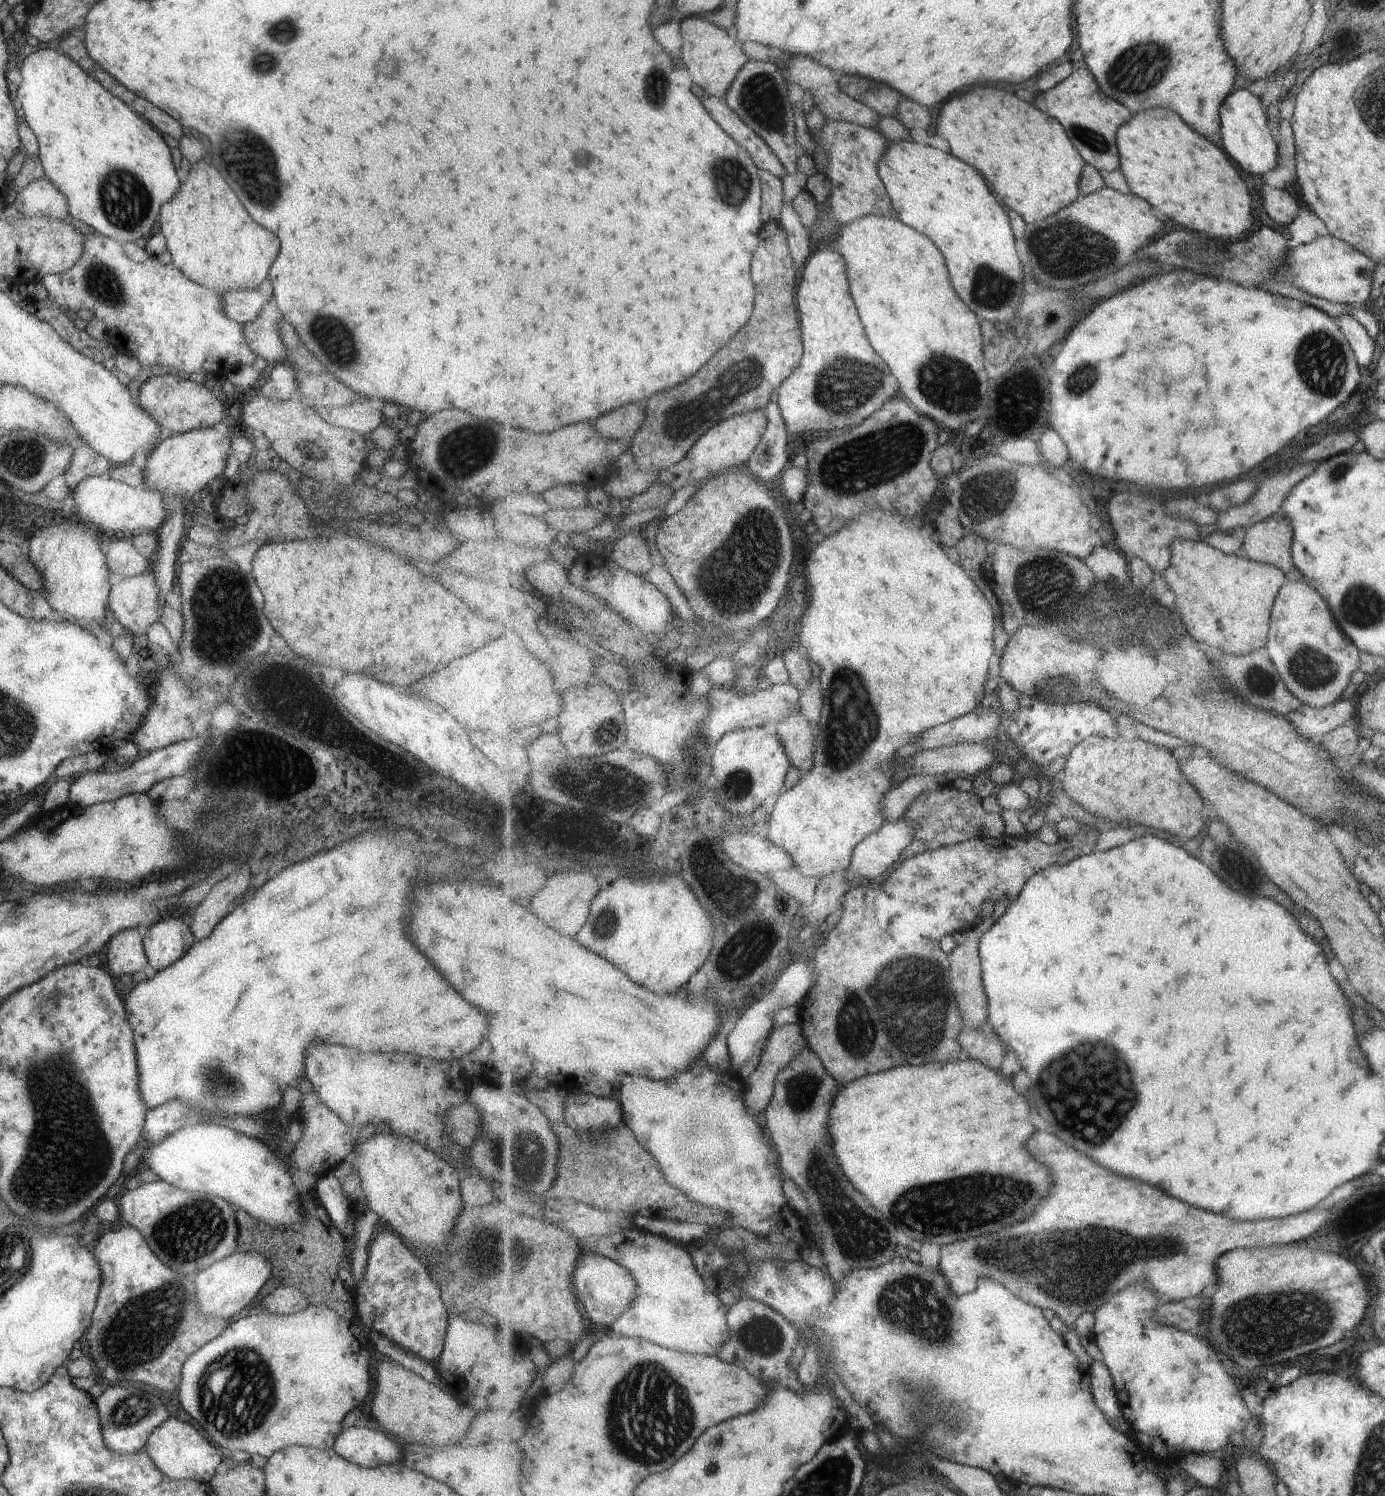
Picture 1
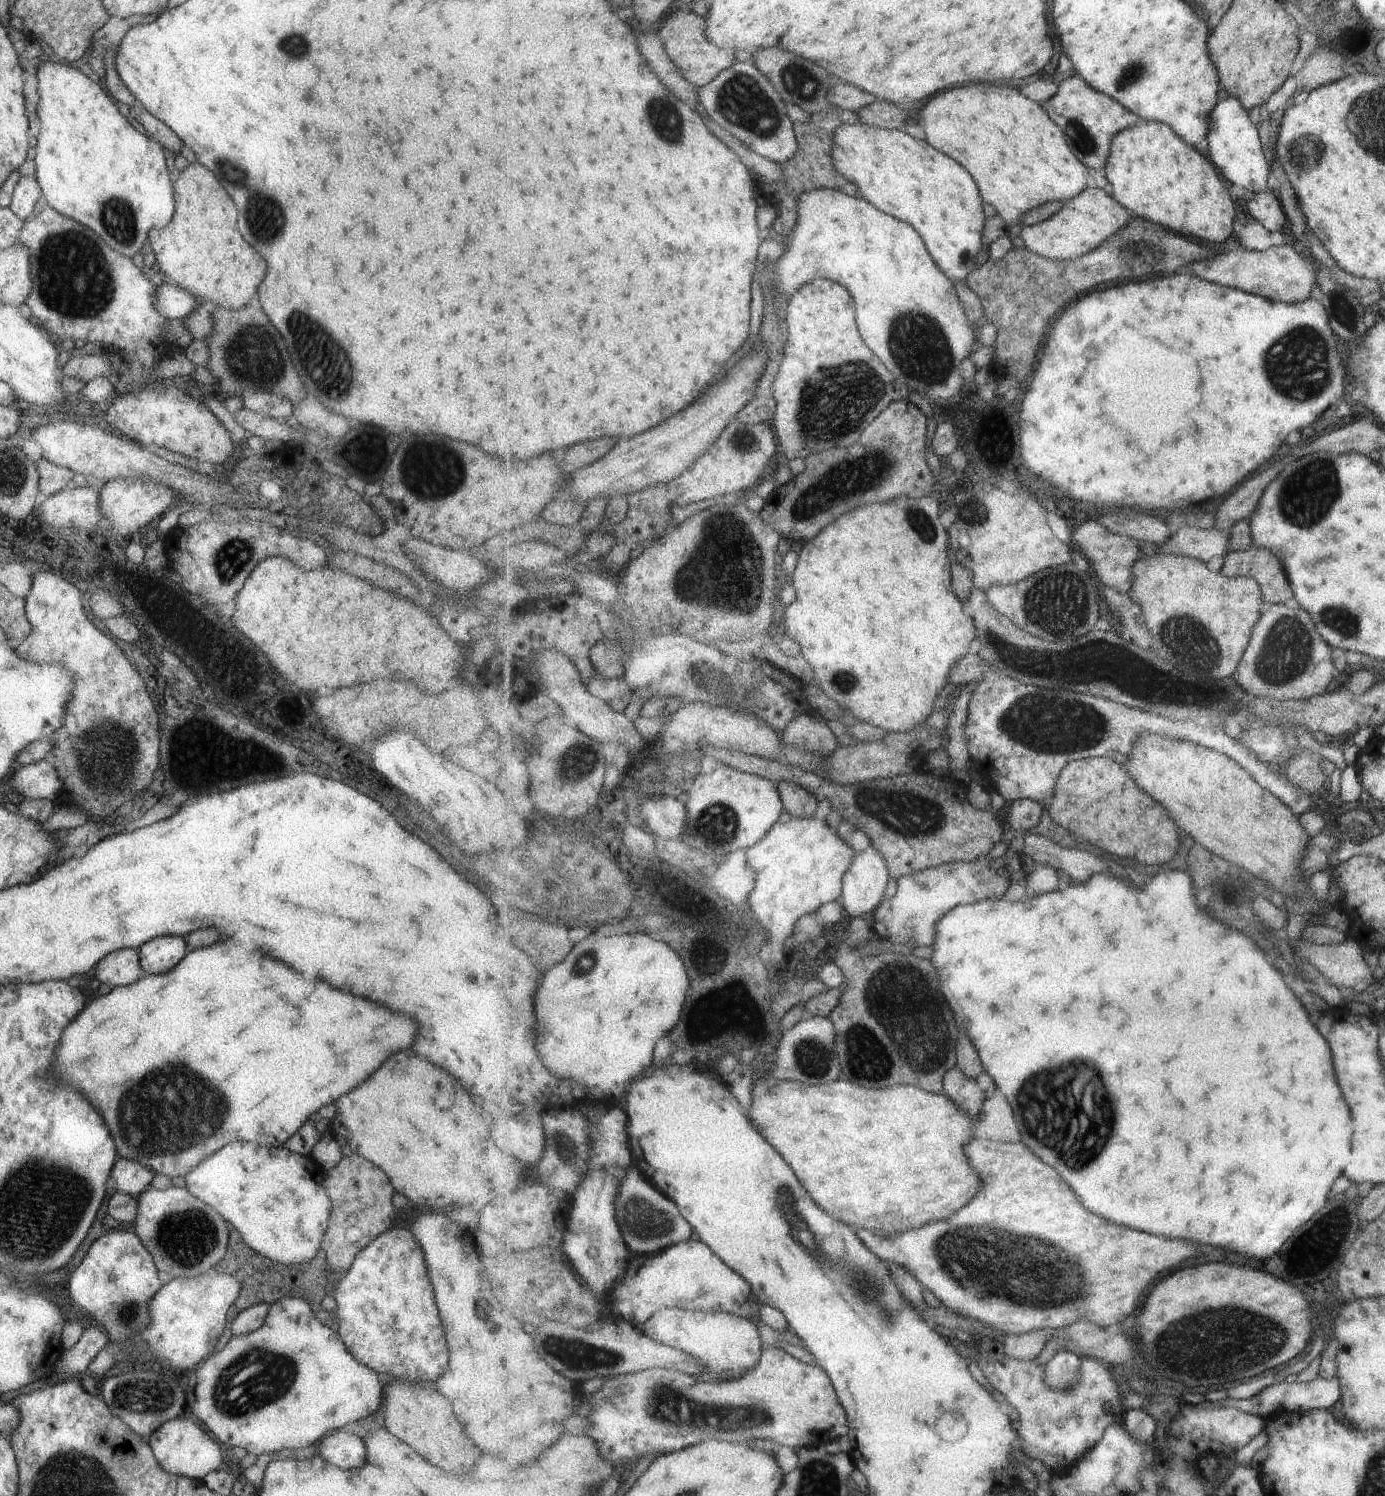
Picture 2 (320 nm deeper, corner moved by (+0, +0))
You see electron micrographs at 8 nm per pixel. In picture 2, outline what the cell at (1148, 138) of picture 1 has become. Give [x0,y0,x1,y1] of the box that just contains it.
[1103,121,1244,245]

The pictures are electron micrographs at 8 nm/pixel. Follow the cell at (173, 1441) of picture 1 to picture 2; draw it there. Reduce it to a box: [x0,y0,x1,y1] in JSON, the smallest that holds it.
[146,1415,222,1480]

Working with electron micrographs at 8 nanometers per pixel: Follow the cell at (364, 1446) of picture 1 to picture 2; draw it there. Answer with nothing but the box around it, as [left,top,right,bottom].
[317,1429,366,1470]

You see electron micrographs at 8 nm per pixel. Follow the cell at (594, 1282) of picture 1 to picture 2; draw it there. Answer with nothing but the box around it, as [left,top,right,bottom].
[610,1237,752,1326]

